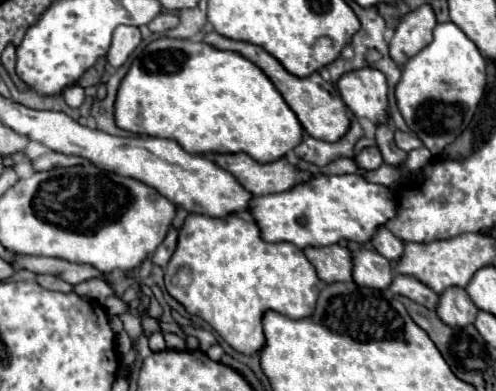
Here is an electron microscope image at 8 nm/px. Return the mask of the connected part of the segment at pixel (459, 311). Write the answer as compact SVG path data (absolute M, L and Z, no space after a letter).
M447 287L439 295L439 303L435 309L439 319L451 327L465 327L465 325L473 323L477 311L479 309L469 299L469 295L463 287Z

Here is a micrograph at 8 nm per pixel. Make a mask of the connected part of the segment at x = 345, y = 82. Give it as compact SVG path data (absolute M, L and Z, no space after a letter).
M379 69L349 71L339 77L337 89L355 117L367 117L375 125L387 121L387 81Z

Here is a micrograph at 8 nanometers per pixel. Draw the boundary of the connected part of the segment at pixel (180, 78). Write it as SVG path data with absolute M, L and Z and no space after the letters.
M159 37L131 63L115 101L115 121L121 129L177 141L189 153L247 153L255 161L271 163L285 157L303 139L303 125L285 103L271 79L235 51L221 51L203 41Z

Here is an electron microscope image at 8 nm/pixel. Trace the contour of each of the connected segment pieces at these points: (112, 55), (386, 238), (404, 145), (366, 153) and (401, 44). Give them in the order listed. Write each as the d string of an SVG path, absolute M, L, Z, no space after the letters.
M117 27L113 31L113 41L107 53L107 61L113 69L119 69L129 55L135 51L135 47L141 43L141 33L137 27Z
M385 225L377 227L377 231L371 237L371 243L389 261L397 261L403 255L403 243L401 243L401 239L397 239Z
M395 131L395 143L397 143L397 147L401 147L403 151L411 151L411 149L417 149L417 147L421 147L423 143L421 143L421 139L417 139L417 135L413 135L411 131L409 133L403 133L403 131Z
M365 147L361 153L355 155L355 163L367 171L381 167L383 159L381 159L381 151L377 147Z
M429 3L409 11L395 29L393 39L389 41L389 53L395 63L403 65L407 59L417 55L423 47L427 47L433 39L435 11Z

